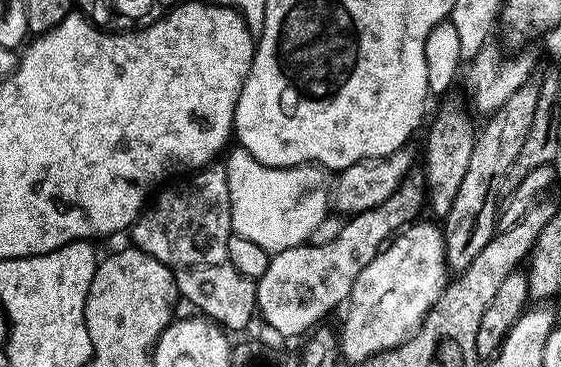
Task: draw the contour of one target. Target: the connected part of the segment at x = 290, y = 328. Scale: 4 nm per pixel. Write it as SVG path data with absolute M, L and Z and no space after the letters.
M420 173L409 174L408 178L402 181L402 185L382 205L374 209L364 211L360 215L353 215L343 224L341 232L334 237L334 241L326 245L307 244L294 249L275 252L269 258L266 273L262 273L260 279L255 280L256 284L256 310L259 318L264 318L268 327L273 327L280 335L300 335L311 332L317 325L323 324L324 319L335 307L343 308L347 304L349 295L352 294L354 281L358 281L358 273L374 261L378 252L395 236L404 230L405 227L417 222L421 218L420 210L423 212L426 207L426 184L424 176Z

